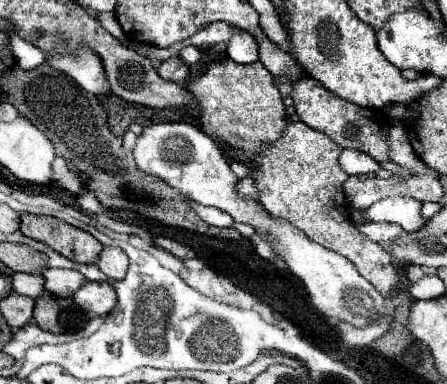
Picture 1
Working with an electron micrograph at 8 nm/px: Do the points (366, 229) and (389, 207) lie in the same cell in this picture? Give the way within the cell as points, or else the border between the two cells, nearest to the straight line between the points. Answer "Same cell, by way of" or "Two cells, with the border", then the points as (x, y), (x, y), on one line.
Two cells, with the border (368, 222), (389, 222), (399, 224), (403, 228), (404, 232)

